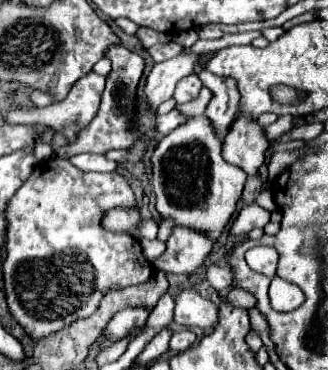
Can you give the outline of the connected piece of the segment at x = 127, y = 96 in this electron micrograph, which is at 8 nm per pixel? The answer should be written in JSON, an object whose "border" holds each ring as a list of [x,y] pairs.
{"border":[[[111,45],[105,53],[105,57],[111,61],[113,69],[111,73],[107,75],[107,85],[105,85],[105,93],[103,93],[103,99],[101,99],[101,107],[95,115],[95,119],[85,127],[81,129],[81,133],[77,135],[77,139],[69,145],[61,145],[55,149],[55,157],[59,159],[69,159],[77,153],[107,153],[111,149],[127,149],[135,143],[135,135],[131,131],[131,119],[133,119],[133,113],[135,113],[135,91],[137,91],[137,83],[143,75],[143,59],[125,49],[123,45]]]}

